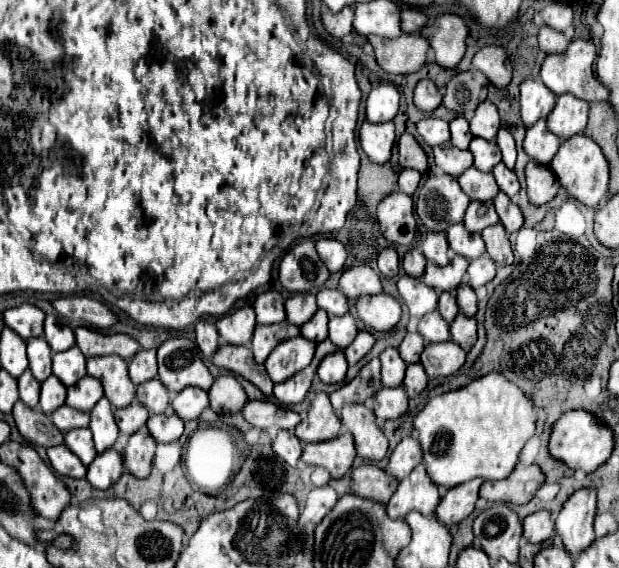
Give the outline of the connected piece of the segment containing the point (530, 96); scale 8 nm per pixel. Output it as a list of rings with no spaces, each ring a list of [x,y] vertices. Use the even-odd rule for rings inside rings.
[[[528,79],[520,85],[520,117],[526,127],[534,125],[538,119],[546,119],[554,103],[556,95],[552,95],[542,81]]]

